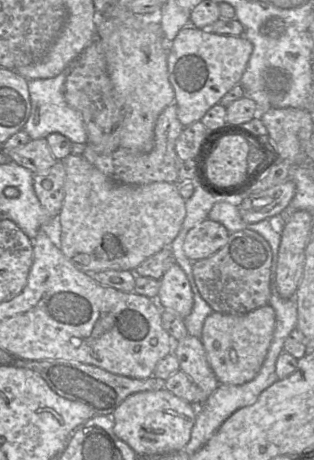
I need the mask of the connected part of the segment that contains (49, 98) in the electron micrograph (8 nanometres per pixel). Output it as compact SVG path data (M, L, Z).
M74 61L69 63L57 76L46 79L28 80L30 95L30 115L22 128L30 139L46 138L51 133L60 133L67 137L74 146L82 147L87 143L87 131L81 113L71 108L64 99L64 83L74 68Z

